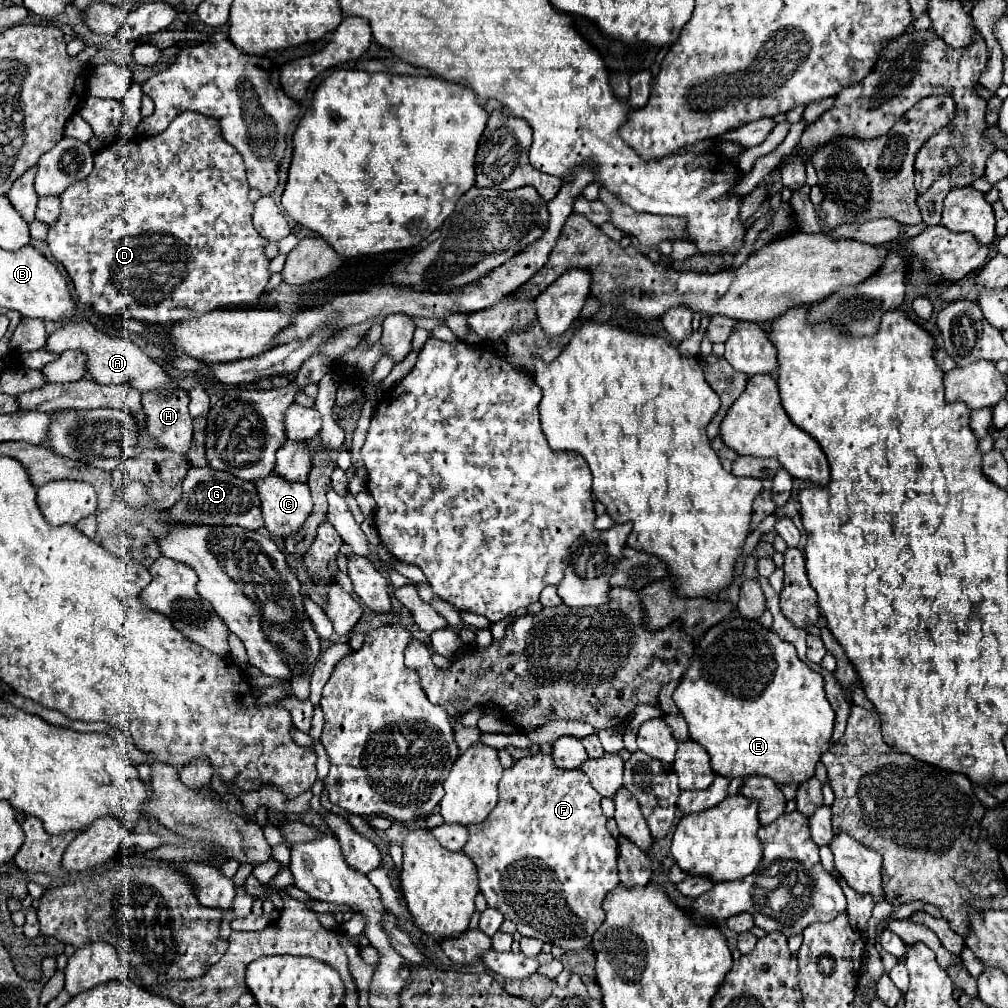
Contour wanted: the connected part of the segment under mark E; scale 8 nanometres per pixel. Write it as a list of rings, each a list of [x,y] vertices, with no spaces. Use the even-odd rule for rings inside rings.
[[[737,616],[709,628],[697,642],[673,700],[689,724],[691,738],[709,752],[713,772],[725,778],[769,776],[777,784],[801,784],[813,776],[817,760],[831,744],[835,712],[825,698],[823,676],[801,662],[793,646],[763,628],[759,620]]]

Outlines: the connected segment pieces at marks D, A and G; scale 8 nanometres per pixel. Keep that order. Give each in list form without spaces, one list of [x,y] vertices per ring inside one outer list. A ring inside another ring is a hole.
[[[185,112],[179,118],[175,118],[165,132],[157,136],[115,142],[97,150],[93,158],[91,174],[85,180],[79,180],[71,184],[65,192],[61,192],[59,196],[61,216],[53,224],[49,224],[47,246],[51,254],[55,256],[55,260],[65,266],[75,286],[79,306],[91,308],[95,314],[103,314],[103,316],[123,314],[149,324],[173,324],[177,320],[189,318],[193,314],[203,314],[215,308],[237,308],[241,304],[255,302],[265,292],[265,286],[271,276],[271,270],[269,270],[271,260],[265,256],[265,246],[269,244],[269,240],[265,240],[251,222],[253,202],[247,198],[247,192],[249,192],[249,184],[245,178],[243,158],[229,142],[225,142],[219,122],[215,118],[207,118],[197,112]]]
[[[67,320],[63,322],[57,330],[53,330],[43,346],[49,354],[59,354],[65,350],[79,350],[87,356],[87,372],[95,378],[99,384],[131,384],[139,392],[147,390],[157,390],[157,392],[171,392],[177,388],[175,382],[169,380],[165,370],[153,362],[137,344],[123,340],[123,338],[113,338],[107,336],[105,332],[97,330],[89,320]]]
[[[191,468],[187,472],[183,482],[183,496],[173,508],[165,510],[165,518],[193,524],[237,524],[247,530],[259,530],[263,526],[255,486],[241,478],[233,478],[233,474],[225,474],[213,468]]]

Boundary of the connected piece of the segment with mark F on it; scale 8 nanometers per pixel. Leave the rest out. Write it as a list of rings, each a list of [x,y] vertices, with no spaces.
[[[533,754],[533,756],[525,756],[521,760],[515,762],[513,768],[505,770],[501,782],[499,782],[499,802],[495,806],[495,810],[479,824],[469,824],[467,830],[469,830],[469,840],[467,844],[463,846],[463,852],[473,860],[473,864],[477,866],[477,872],[479,872],[479,890],[483,892],[487,904],[491,908],[501,908],[503,902],[507,902],[507,894],[511,894],[511,900],[515,902],[513,904],[513,910],[505,906],[505,912],[509,914],[507,918],[513,918],[511,922],[515,922],[517,926],[517,932],[521,936],[529,936],[529,938],[537,938],[541,942],[549,942],[549,944],[555,944],[555,946],[561,946],[561,948],[567,948],[567,950],[581,950],[585,946],[591,944],[593,940],[593,934],[597,932],[597,928],[603,924],[605,920],[605,912],[601,908],[601,902],[603,898],[619,884],[619,872],[617,872],[617,858],[619,858],[619,844],[617,844],[617,838],[613,838],[607,828],[605,828],[605,822],[607,818],[603,816],[601,812],[601,796],[593,790],[593,786],[589,784],[589,780],[585,778],[585,774],[581,770],[563,770],[563,768],[555,768],[553,764],[553,758],[549,754]]]

